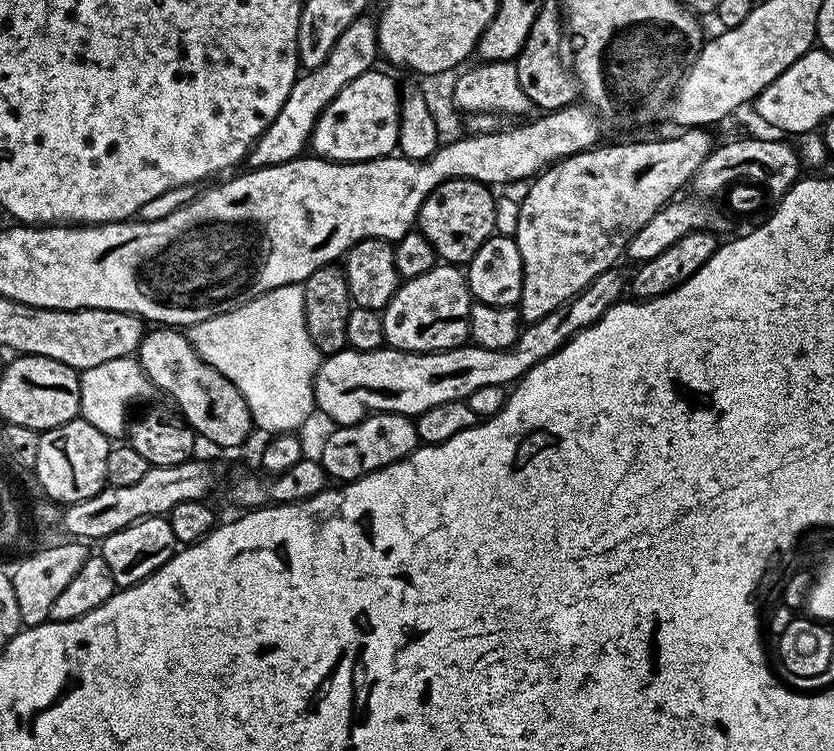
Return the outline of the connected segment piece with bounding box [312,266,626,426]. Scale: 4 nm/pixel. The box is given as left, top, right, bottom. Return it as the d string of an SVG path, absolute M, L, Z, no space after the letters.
M613 266L607 272L598 274L598 278L587 284L573 300L566 301L562 306L558 306L558 310L546 314L546 318L533 320L527 326L521 327L520 337L509 348L486 350L477 348L471 342L459 348L448 348L444 352L403 352L387 346L363 352L357 348L346 347L333 356L324 356L316 372L316 382L312 385L316 395L316 408L324 411L336 426L356 424L364 419L366 413L374 412L397 412L415 418L426 410L442 406L451 400L467 401L468 396L474 394L474 390L482 390L482 386L515 385L530 369L538 366L538 362L542 362L547 356L553 356L573 334L602 318L608 307L621 299L620 291L623 288L625 291L626 276L624 280L618 269L619 267Z

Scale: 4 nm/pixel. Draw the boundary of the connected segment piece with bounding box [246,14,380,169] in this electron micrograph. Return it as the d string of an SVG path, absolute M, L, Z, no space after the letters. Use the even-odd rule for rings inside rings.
M371 15L360 16L342 34L338 34L338 42L330 50L326 62L322 66L307 69L303 74L297 75L294 86L282 102L282 110L278 110L278 118L270 122L270 126L256 139L255 145L246 157L249 169L269 168L278 166L282 162L297 160L305 155L309 147L312 131L326 106L340 93L354 78L373 71L375 60L378 60L380 43L376 37L376 20Z

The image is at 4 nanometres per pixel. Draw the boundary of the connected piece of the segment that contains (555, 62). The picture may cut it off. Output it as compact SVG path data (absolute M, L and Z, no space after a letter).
M546 6L534 18L534 26L522 46L522 50L516 55L515 64L518 72L519 85L522 86L523 93L529 98L531 107L544 112L557 112L559 108L566 108L569 104L577 103L578 85L575 75L570 71L569 65L560 61L560 28L562 32L562 12L559 7L552 8Z

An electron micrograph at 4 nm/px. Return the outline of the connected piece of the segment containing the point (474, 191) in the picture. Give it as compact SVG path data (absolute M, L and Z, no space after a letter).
M447 180L442 182L429 194L426 202L422 202L418 217L418 231L434 246L437 257L445 264L467 266L478 254L478 250L496 232L494 214L497 197L492 196L493 189L487 184L479 184L476 180Z

